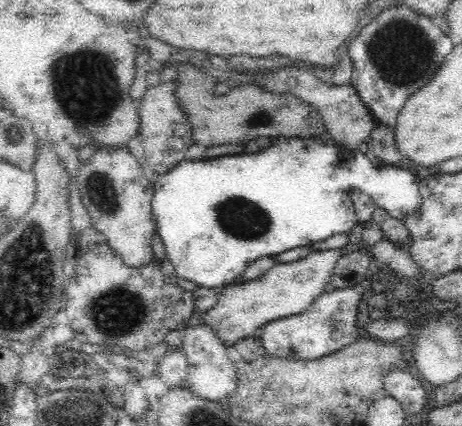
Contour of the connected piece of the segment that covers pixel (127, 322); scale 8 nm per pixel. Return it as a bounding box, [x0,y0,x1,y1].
[64,226,196,352]

